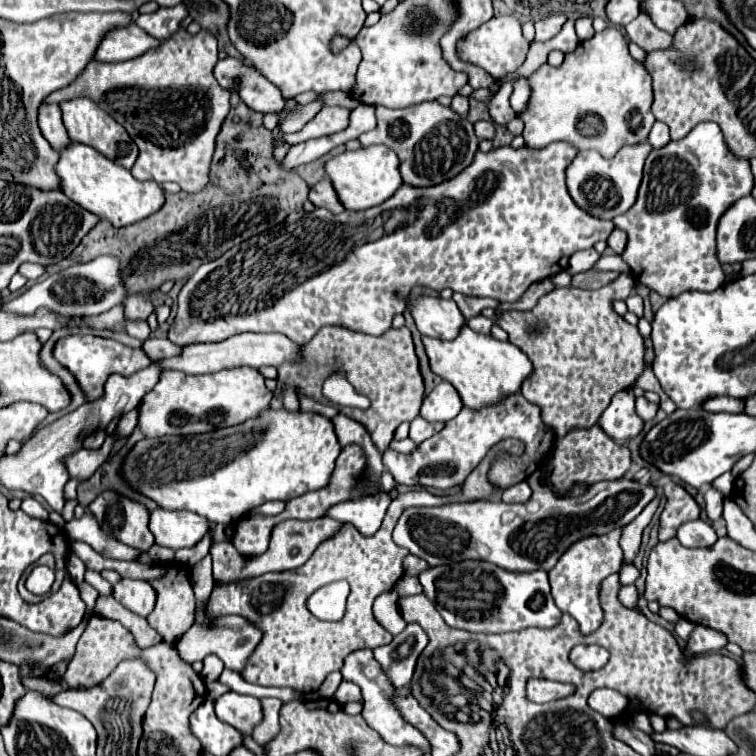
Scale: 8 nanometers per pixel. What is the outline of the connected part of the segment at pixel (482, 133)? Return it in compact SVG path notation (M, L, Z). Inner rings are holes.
M476 121L474 129L476 129L476 135L480 139L492 139L494 137L494 125L492 125L492 121Z

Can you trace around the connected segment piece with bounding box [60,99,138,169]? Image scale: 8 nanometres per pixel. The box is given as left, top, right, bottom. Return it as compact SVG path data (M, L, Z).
M72 99L60 105L62 109L62 121L64 127L68 131L68 137L74 143L86 143L90 147L94 147L98 153L102 153L104 157L112 159L114 163L130 169L138 157L138 147L136 143L130 139L130 135L126 133L126 129L112 119L106 111L102 111L98 105L94 105L90 99Z

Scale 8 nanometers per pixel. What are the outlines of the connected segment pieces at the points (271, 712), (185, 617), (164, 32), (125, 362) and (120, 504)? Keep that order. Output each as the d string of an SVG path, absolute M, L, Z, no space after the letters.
M260 699L260 701L262 701L262 709L264 709L264 719L260 725L255 727L252 737L259 745L265 746L280 731L278 711L282 707L282 701L280 699Z
M170 563L162 579L150 581L158 591L158 605L148 615L149 624L164 635L164 641L174 643L194 623L194 595L188 567Z
M184 3L176 7L160 7L154 13L144 13L136 17L136 25L142 27L156 39L170 39L176 31L180 31L182 21L188 17L188 7Z
M70 335L70 337L64 337L64 339L60 339L56 343L54 355L62 365L66 365L74 373L74 377L80 383L80 387L88 395L88 401L94 401L94 399L98 399L102 395L102 387L104 387L108 375L112 375L112 373L130 375L130 373L150 365L150 359L146 357L146 353L142 349L130 349L130 347L124 347L118 341L102 339L102 337L94 337L94 335Z
M106 491L88 505L88 511L96 517L106 535L140 551L148 551L154 545L144 505Z

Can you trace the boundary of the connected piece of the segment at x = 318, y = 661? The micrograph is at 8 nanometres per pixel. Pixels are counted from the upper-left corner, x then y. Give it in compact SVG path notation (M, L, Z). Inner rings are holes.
M508 439L494 445L484 457L484 461L460 485L460 493L450 497L438 497L422 488L402 493L391 501L382 524L374 535L364 537L356 527L344 523L338 529L338 533L330 537L330 541L322 541L322 545L318 545L312 557L298 569L250 577L250 581L238 581L238 585L214 585L208 601L208 614L242 615L254 621L264 631L264 637L256 647L256 651L252 653L252 657L248 659L242 677L248 683L264 687L294 687L302 693L312 693L322 685L322 681L332 671L342 669L344 659L352 651L366 647L374 649L388 643L392 635L374 619L372 603L380 593L390 591L404 573L403 560L410 551L398 547L392 541L392 529L400 515L409 507L446 505L450 501L476 501L498 495L500 489L496 489L488 479L494 459L498 457L498 453L522 455L523 452L522 441L516 439ZM345 579L348 583L352 583L352 589L348 595L344 617L336 622L316 619L306 607L308 597L322 585Z

